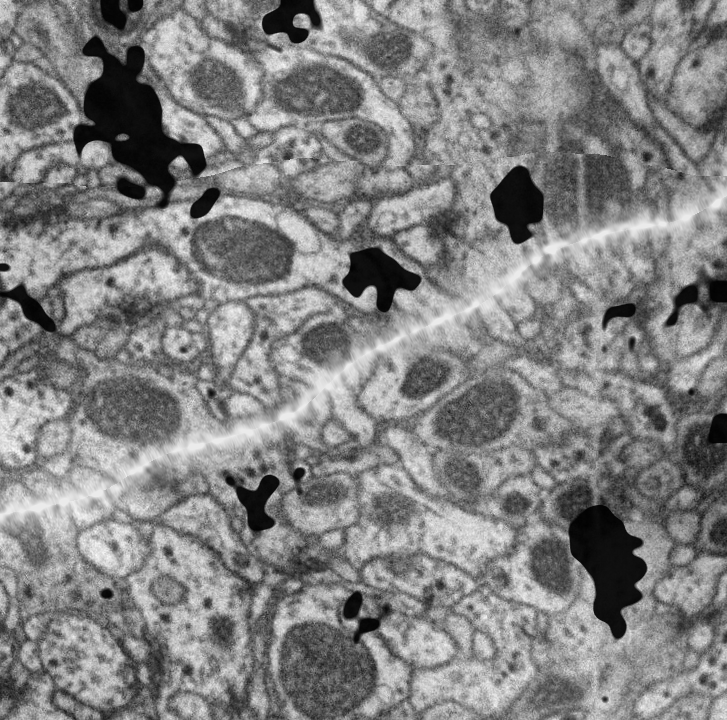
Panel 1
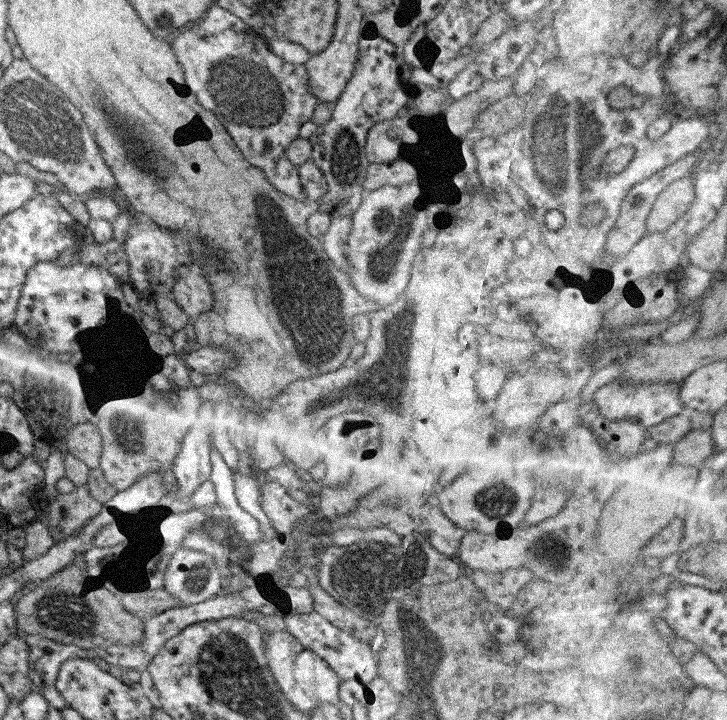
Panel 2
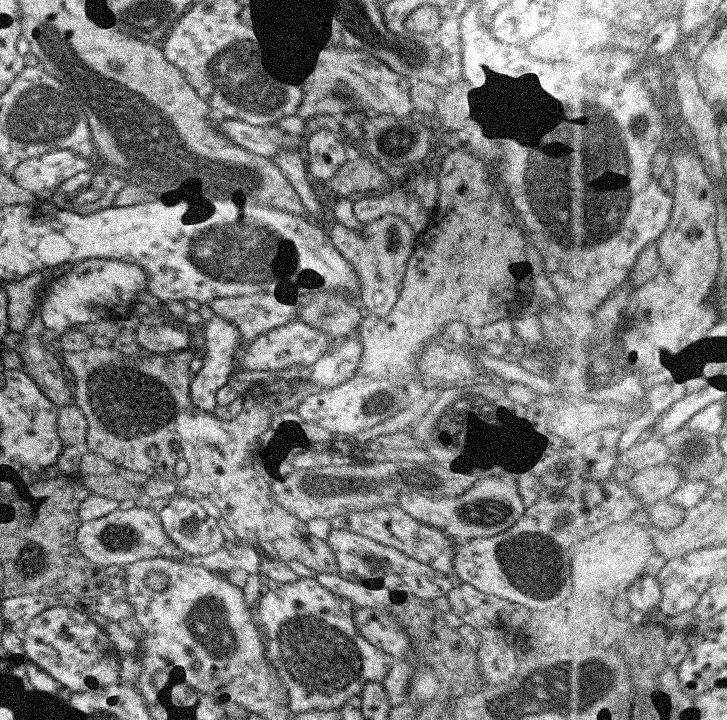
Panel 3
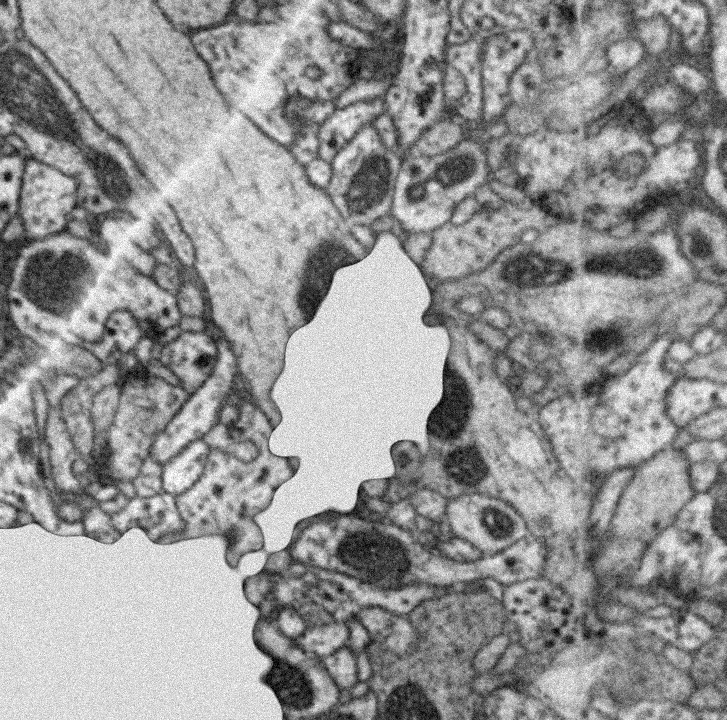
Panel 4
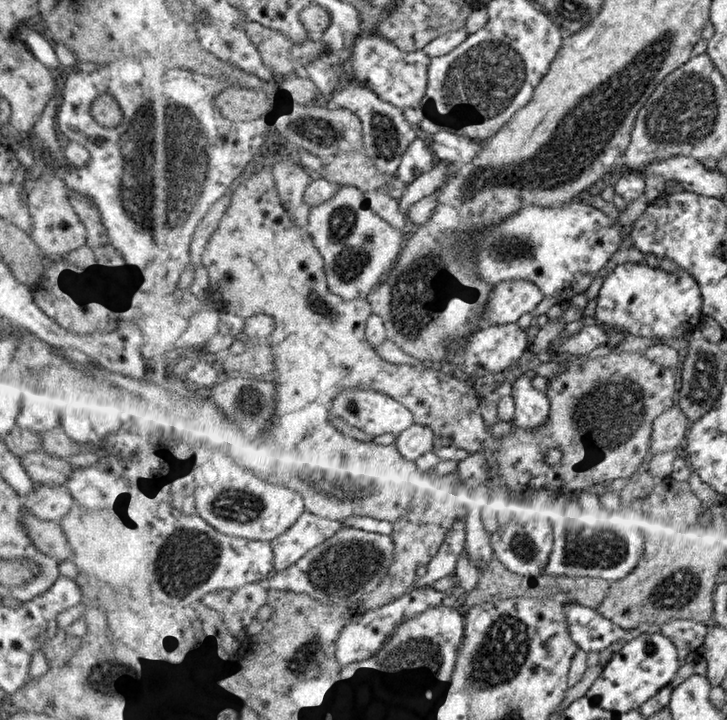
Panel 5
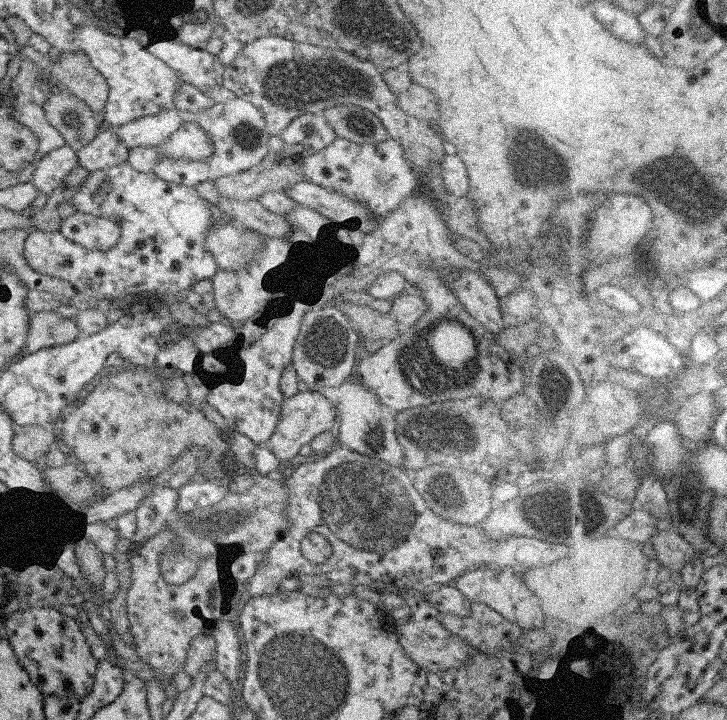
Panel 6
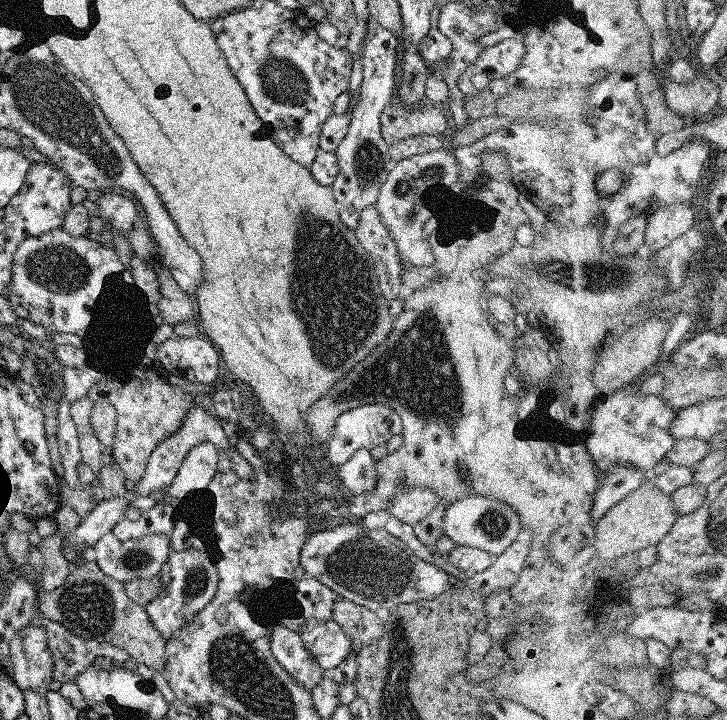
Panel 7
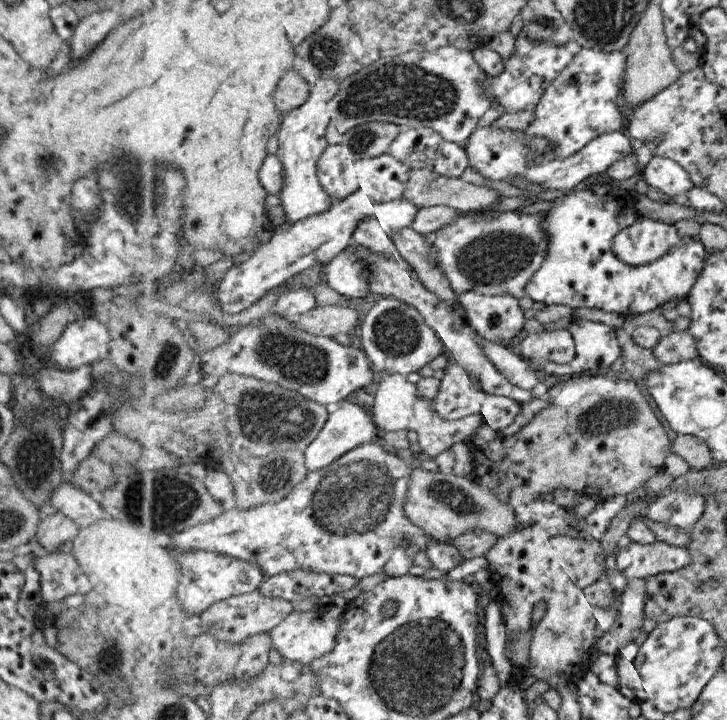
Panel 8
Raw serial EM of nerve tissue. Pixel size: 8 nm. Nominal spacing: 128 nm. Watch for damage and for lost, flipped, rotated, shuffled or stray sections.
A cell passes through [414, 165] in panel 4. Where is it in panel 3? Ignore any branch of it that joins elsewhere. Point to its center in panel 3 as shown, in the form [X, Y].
[380, 255]

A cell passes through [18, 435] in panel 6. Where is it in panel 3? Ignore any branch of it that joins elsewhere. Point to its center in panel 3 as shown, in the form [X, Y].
[72, 423]

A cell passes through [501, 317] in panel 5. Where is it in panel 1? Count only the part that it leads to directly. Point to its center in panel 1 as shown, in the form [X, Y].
[276, 316]

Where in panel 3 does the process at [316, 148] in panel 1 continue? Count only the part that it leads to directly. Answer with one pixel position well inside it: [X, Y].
[325, 153]

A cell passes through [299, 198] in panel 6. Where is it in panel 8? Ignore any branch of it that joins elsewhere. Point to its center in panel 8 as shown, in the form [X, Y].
[315, 243]

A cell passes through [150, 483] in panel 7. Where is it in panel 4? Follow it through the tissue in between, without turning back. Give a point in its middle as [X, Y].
[198, 416]

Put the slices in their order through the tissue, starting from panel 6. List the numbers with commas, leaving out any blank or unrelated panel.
6, 8, 1, 3, 5, 2, 7, 4

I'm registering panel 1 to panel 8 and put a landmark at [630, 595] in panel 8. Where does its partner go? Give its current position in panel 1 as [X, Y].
[122, 583]

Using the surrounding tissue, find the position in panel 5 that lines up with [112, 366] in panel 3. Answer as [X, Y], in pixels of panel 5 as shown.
[626, 371]

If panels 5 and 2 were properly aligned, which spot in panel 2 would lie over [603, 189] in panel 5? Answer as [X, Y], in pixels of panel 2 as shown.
[121, 198]

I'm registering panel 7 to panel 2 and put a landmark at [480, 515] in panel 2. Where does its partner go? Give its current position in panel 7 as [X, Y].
[473, 529]

